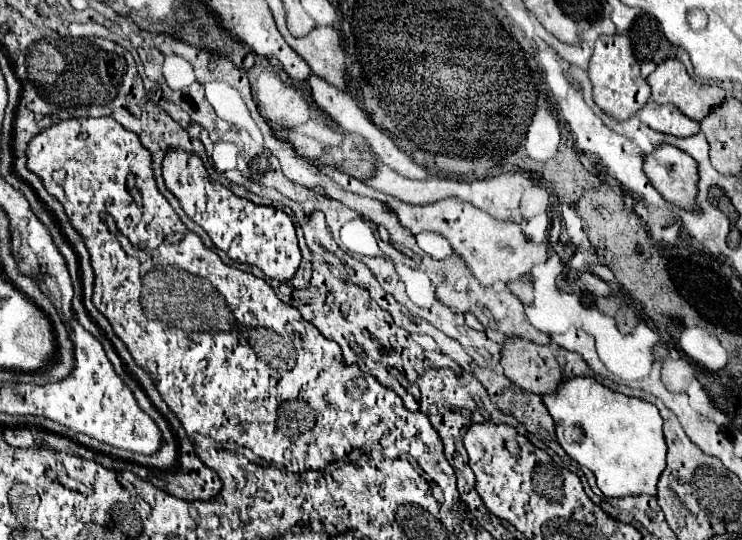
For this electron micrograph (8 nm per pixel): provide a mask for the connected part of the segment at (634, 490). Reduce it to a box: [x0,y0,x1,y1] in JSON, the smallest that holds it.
[542,377,666,497]

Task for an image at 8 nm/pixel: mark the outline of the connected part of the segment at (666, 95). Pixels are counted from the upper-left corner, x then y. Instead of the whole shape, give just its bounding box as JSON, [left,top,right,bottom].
[646,59,726,121]

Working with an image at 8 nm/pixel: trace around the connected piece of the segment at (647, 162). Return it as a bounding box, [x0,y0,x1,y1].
[644,145,696,209]

